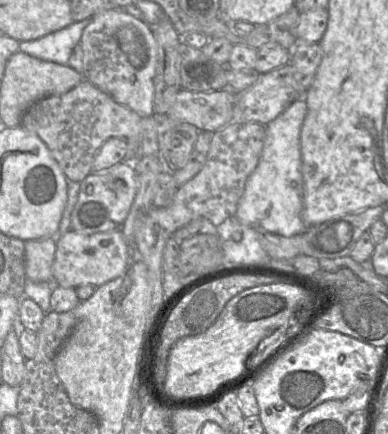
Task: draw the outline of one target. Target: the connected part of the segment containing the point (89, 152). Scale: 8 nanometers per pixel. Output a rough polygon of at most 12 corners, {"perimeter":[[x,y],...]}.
{"perimeter":[[88,80],[34,102],[22,127],[69,181],[92,173],[108,139],[159,155],[155,118]]}

